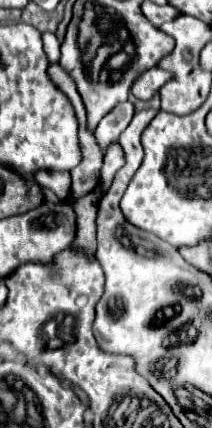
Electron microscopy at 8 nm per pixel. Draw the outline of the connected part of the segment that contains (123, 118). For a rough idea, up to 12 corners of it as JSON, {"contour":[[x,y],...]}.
{"contour":[[132,102],[118,104],[98,122],[94,134],[104,152],[134,116]]}

